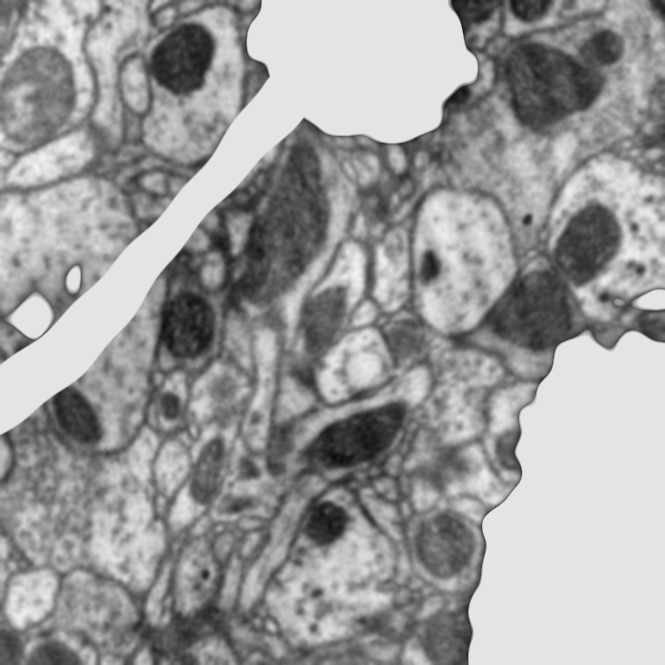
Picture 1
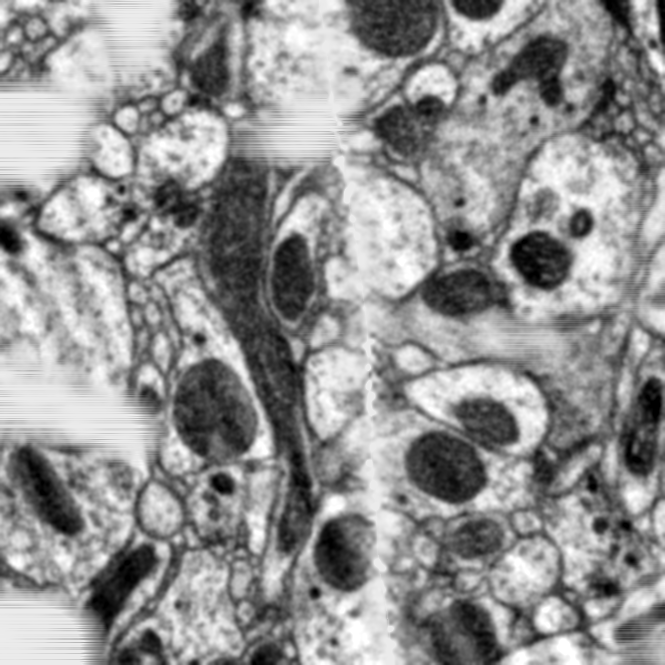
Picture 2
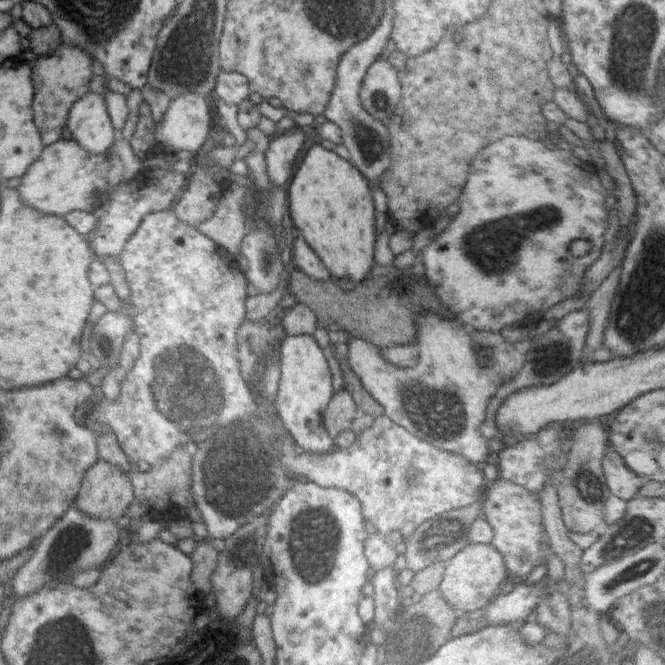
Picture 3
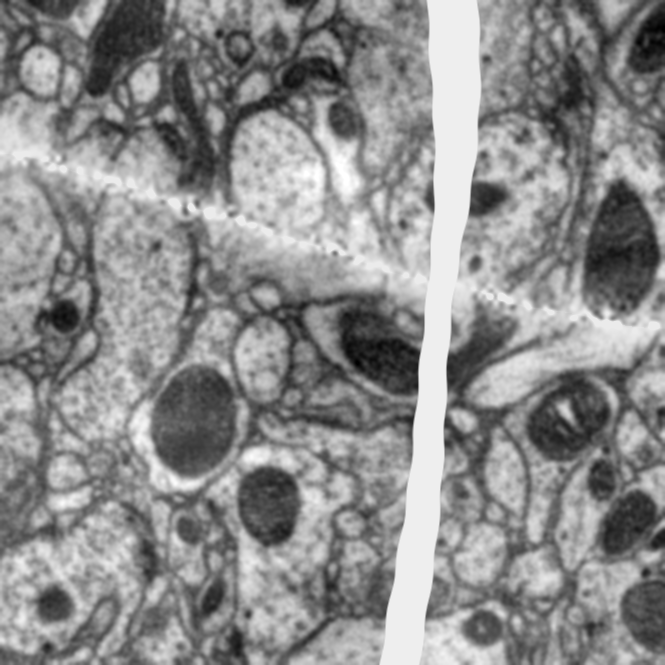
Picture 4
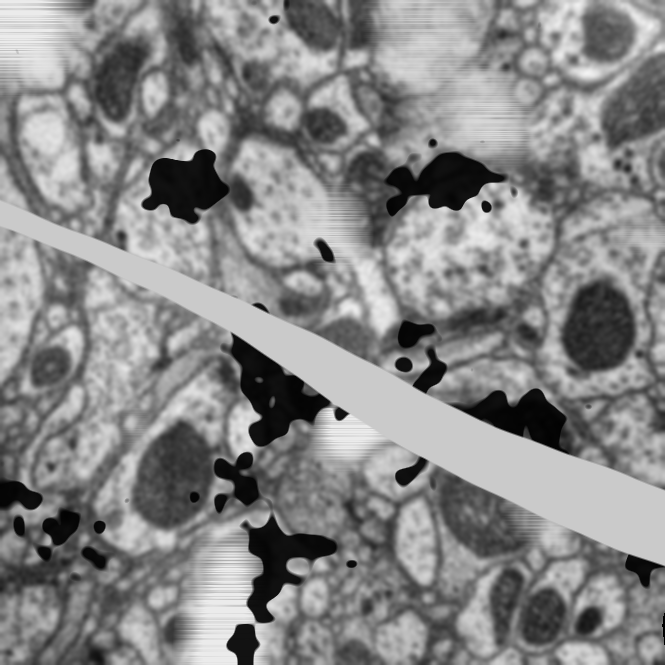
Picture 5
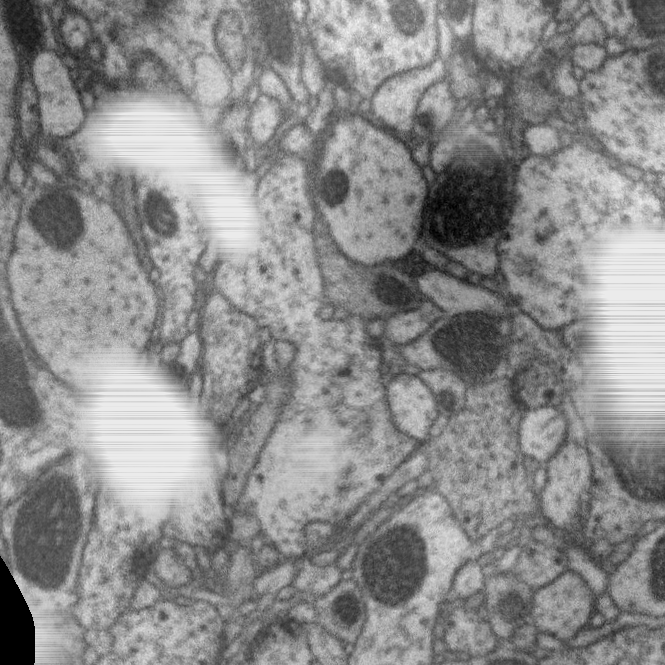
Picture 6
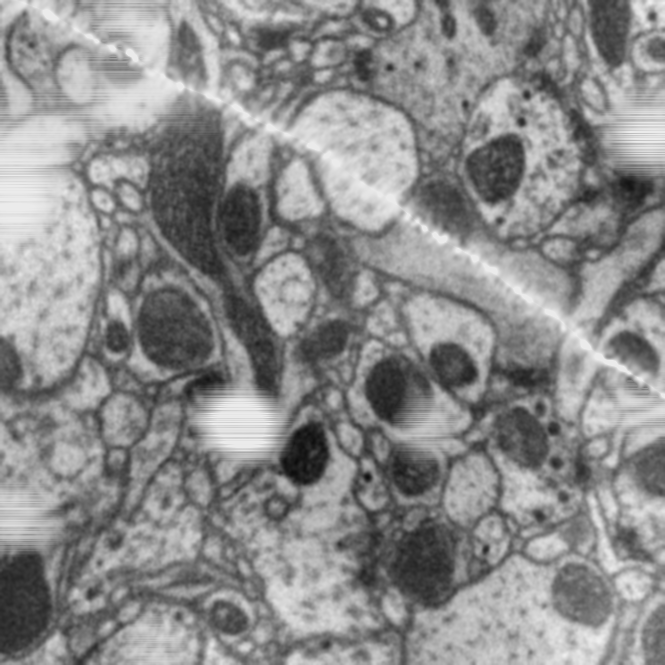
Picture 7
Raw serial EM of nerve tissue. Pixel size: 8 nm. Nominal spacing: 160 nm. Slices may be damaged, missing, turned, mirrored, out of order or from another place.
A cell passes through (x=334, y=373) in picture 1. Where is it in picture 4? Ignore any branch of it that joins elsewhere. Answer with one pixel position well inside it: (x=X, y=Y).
(x=262, y=349)

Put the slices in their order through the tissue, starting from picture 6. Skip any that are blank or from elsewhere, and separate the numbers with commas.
6, 5, 4, 3, 2, 7, 1

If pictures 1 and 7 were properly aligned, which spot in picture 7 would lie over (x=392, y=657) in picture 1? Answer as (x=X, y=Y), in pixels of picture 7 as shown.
(x=371, y=594)

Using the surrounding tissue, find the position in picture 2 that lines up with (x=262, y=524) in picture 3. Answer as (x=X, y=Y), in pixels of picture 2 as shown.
(x=296, y=535)

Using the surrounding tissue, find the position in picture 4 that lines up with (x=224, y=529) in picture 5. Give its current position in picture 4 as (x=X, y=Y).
(x=252, y=471)

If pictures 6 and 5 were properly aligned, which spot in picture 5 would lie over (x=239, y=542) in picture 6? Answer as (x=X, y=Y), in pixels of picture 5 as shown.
(x=90, y=542)

